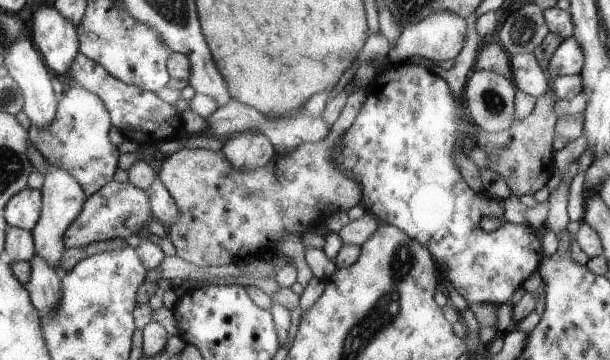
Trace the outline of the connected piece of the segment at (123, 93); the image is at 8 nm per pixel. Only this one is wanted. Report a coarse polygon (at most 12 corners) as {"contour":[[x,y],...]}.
{"contour":[[81,52],[68,76],[93,92],[140,147],[188,135],[156,93],[121,82]]}

